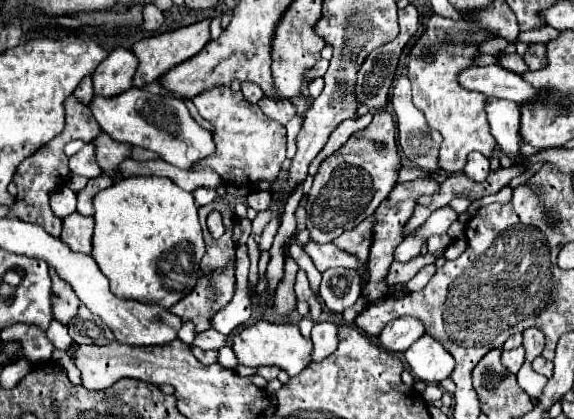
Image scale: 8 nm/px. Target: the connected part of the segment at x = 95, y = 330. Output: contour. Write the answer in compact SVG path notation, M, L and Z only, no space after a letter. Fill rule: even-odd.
M80 304L80 310L76 318L68 324L68 334L78 344L110 344L114 342L112 330L102 322L102 318L92 314L84 304Z

